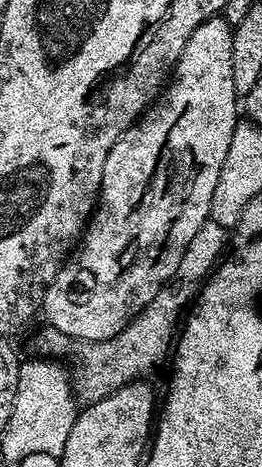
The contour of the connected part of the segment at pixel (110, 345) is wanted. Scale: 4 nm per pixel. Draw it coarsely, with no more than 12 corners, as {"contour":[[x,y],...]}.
{"contour":[[226,226],[187,243],[159,295],[106,341],[37,333],[38,354],[73,356],[85,403],[170,356],[187,306],[222,260]]}

